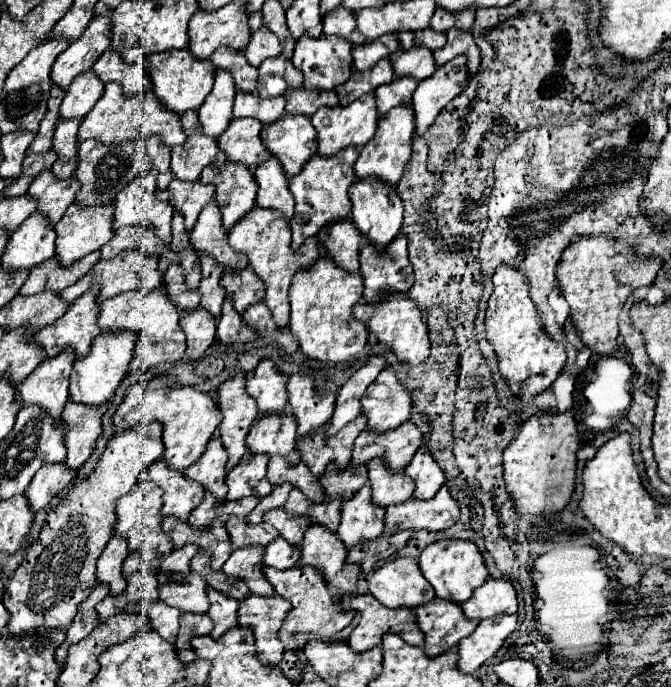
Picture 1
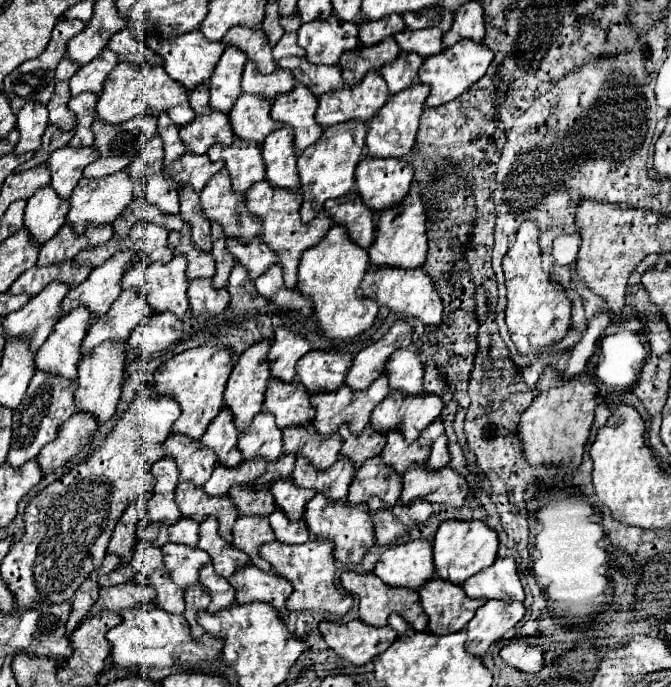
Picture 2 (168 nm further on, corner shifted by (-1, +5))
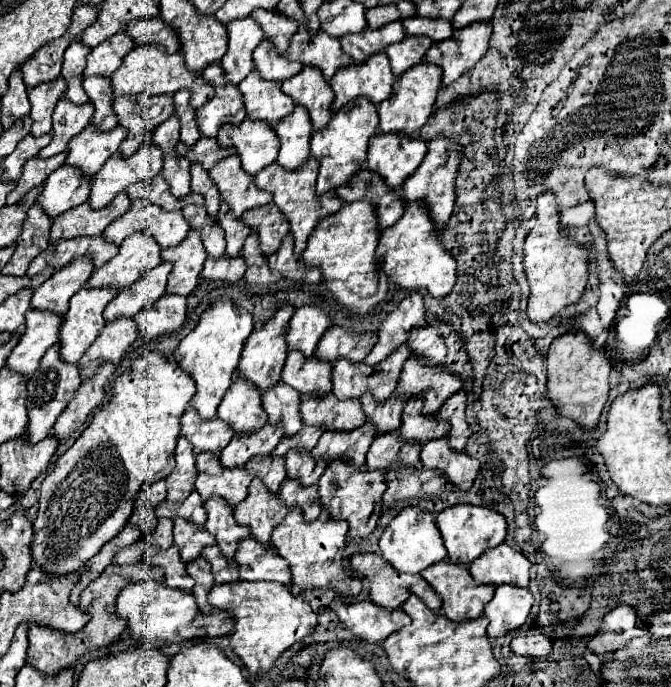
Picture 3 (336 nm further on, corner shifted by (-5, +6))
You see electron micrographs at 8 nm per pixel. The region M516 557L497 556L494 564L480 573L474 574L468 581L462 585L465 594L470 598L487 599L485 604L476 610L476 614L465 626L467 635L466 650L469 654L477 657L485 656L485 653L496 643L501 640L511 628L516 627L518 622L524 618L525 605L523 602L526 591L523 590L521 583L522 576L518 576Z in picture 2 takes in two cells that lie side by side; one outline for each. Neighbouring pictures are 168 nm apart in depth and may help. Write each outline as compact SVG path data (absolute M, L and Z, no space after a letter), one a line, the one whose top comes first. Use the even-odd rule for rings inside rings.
M512 555L497 556L492 566L468 578L462 589L470 598L523 602L526 591L523 590L522 576L518 576L516 565L519 566L519 562Z
M487 600L465 626L466 650L477 657L501 640L511 628L524 618L525 605L520 601Z

